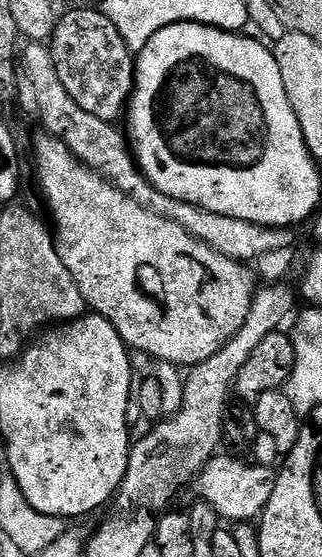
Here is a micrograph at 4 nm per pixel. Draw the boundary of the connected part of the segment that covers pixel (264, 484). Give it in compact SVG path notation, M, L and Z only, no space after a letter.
M224 453L216 454L195 478L191 491L201 496L202 500L212 508L212 512L232 523L245 523L258 518L272 498L276 487L278 472L273 467L259 464L249 465Z

